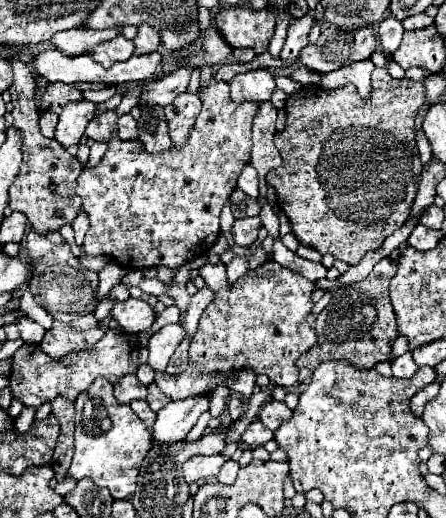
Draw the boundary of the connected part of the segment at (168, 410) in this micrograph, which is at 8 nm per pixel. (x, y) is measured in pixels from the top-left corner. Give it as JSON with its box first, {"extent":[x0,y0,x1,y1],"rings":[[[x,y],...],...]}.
{"extent":[150,396,210,446],"rings":[[[206,396],[166,404],[158,412],[158,418],[150,430],[152,446],[172,444],[182,440],[188,434],[188,430],[196,424],[200,414],[208,410],[208,404],[210,400]]]}

